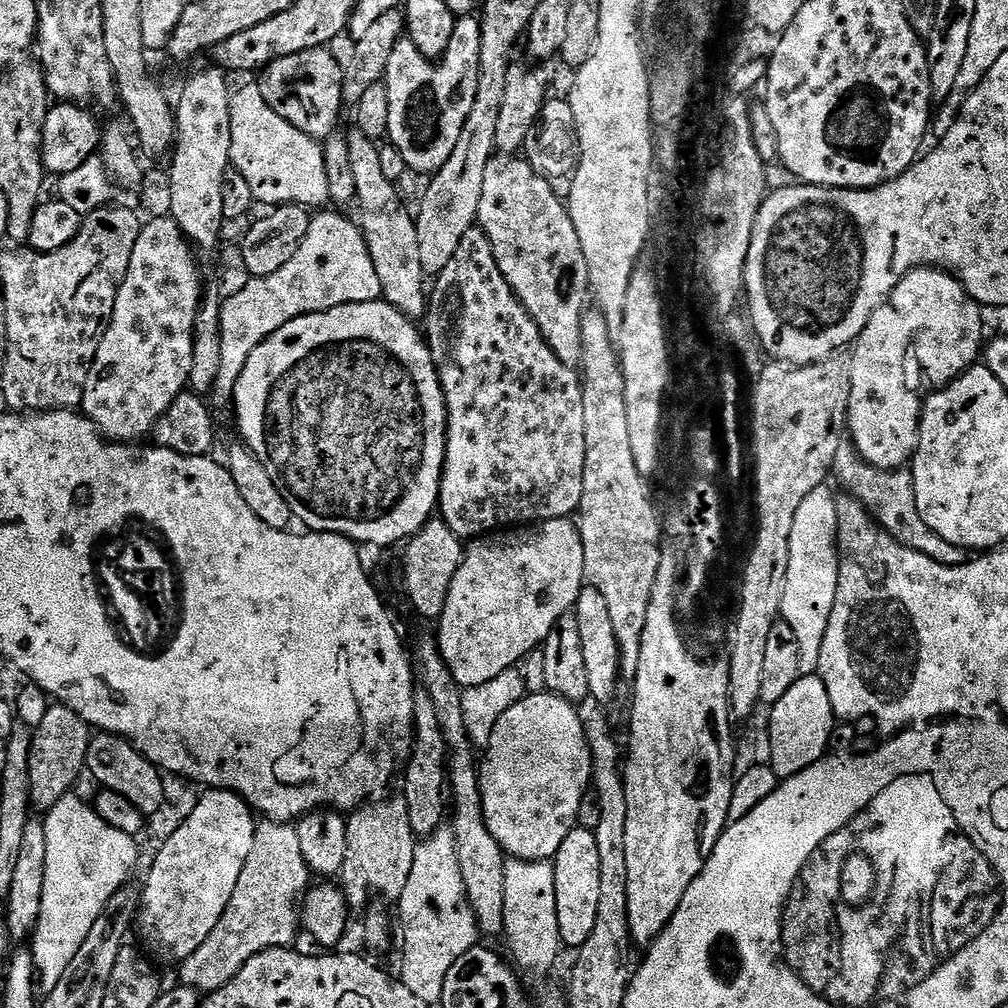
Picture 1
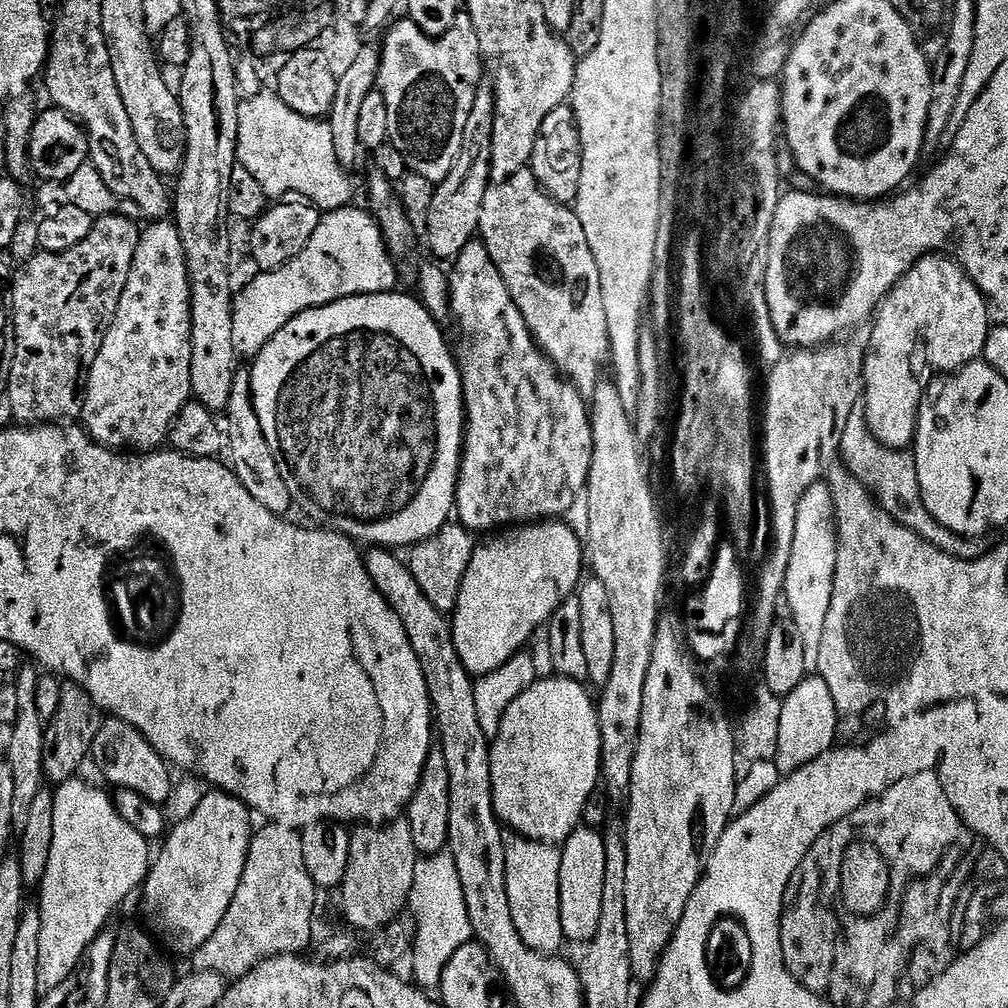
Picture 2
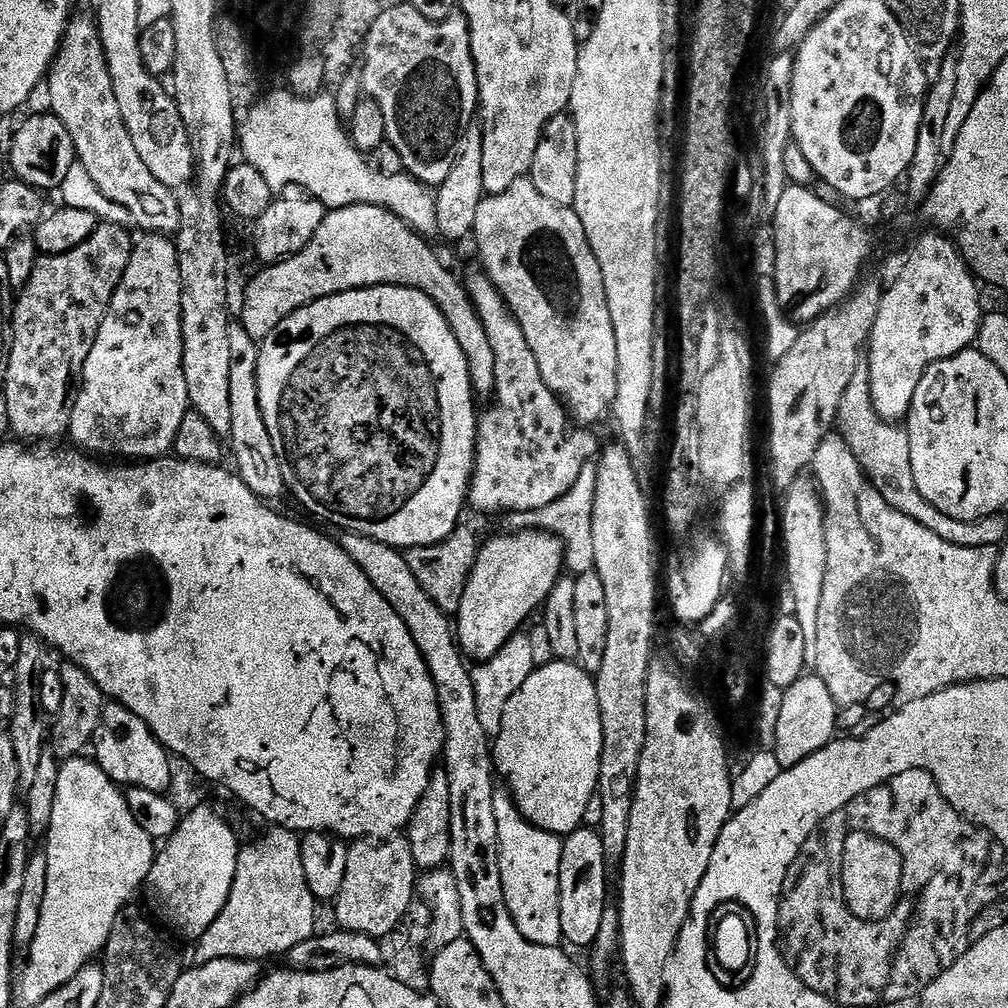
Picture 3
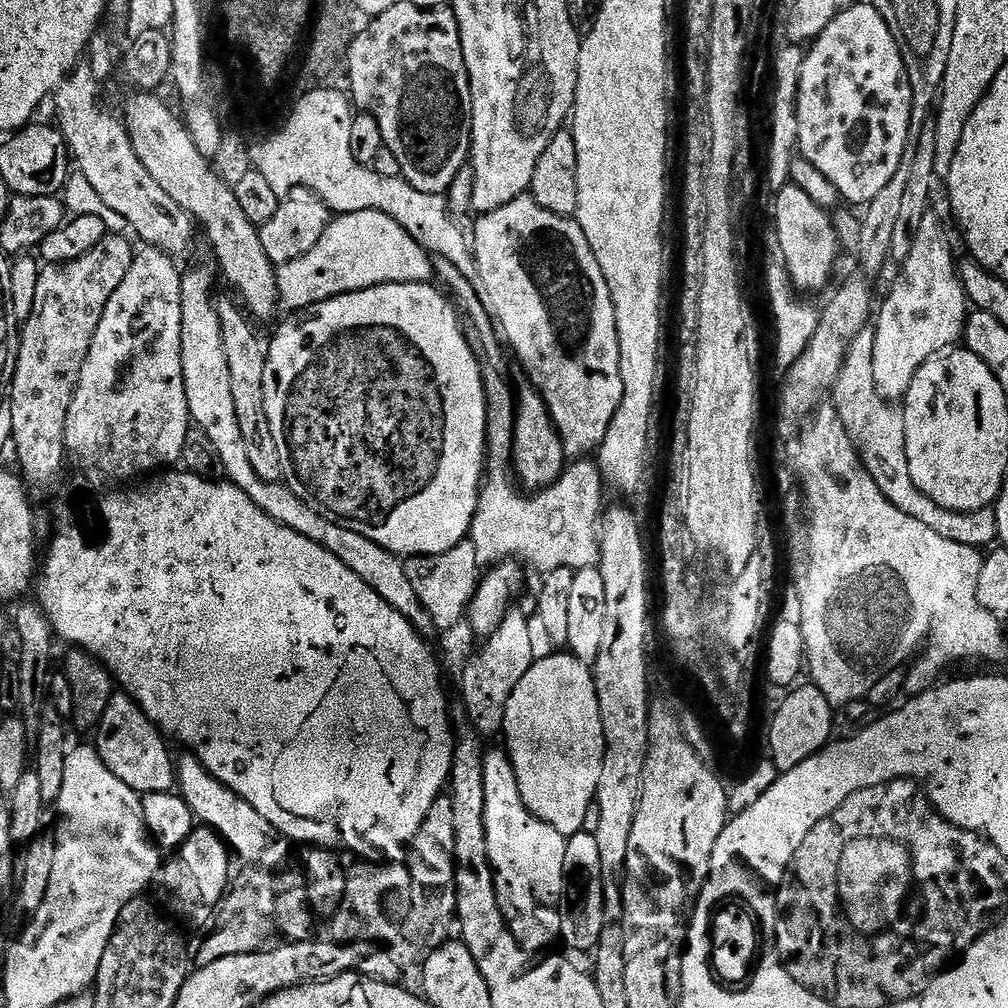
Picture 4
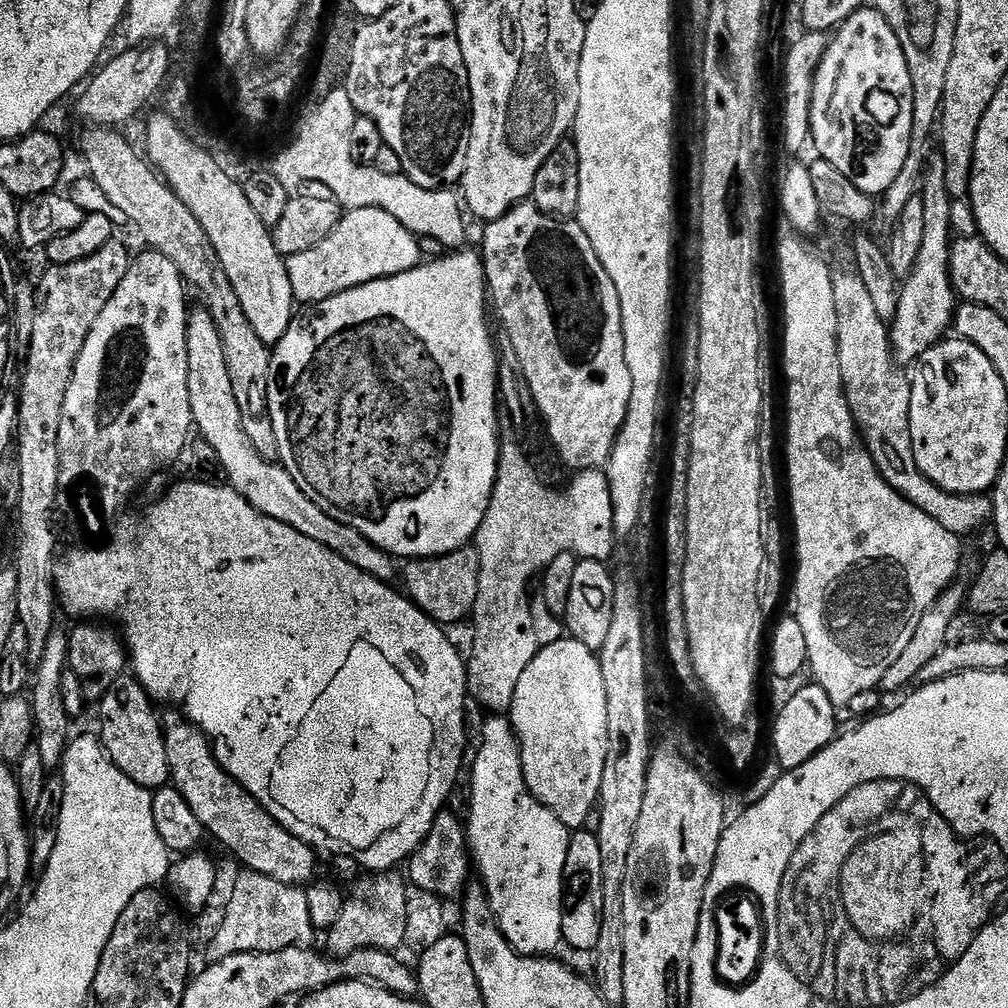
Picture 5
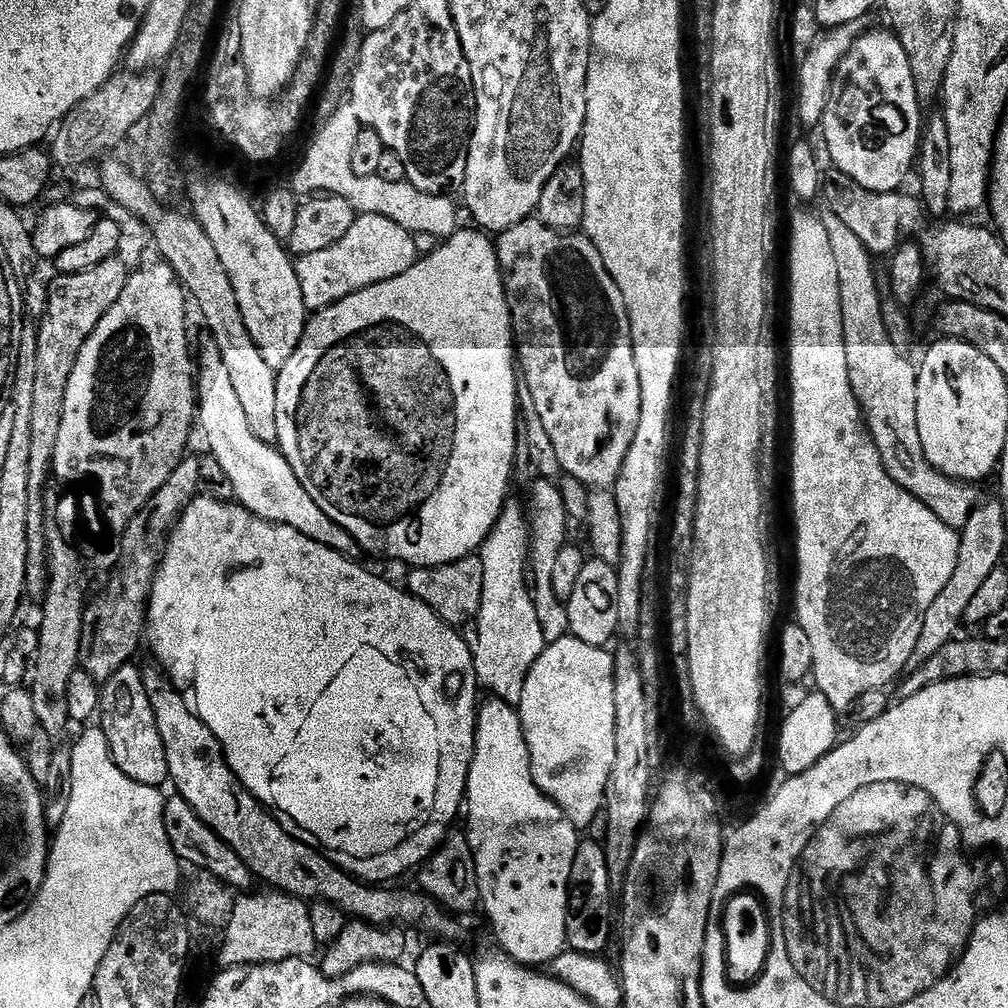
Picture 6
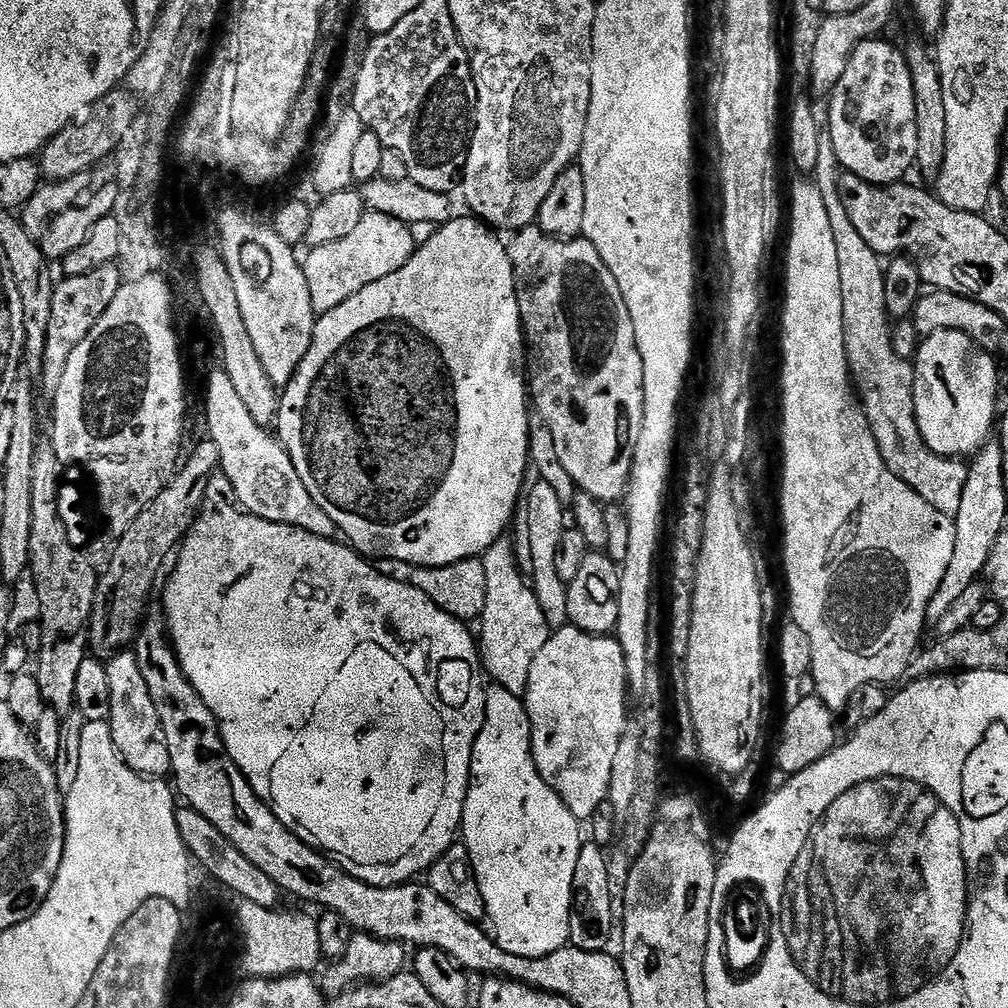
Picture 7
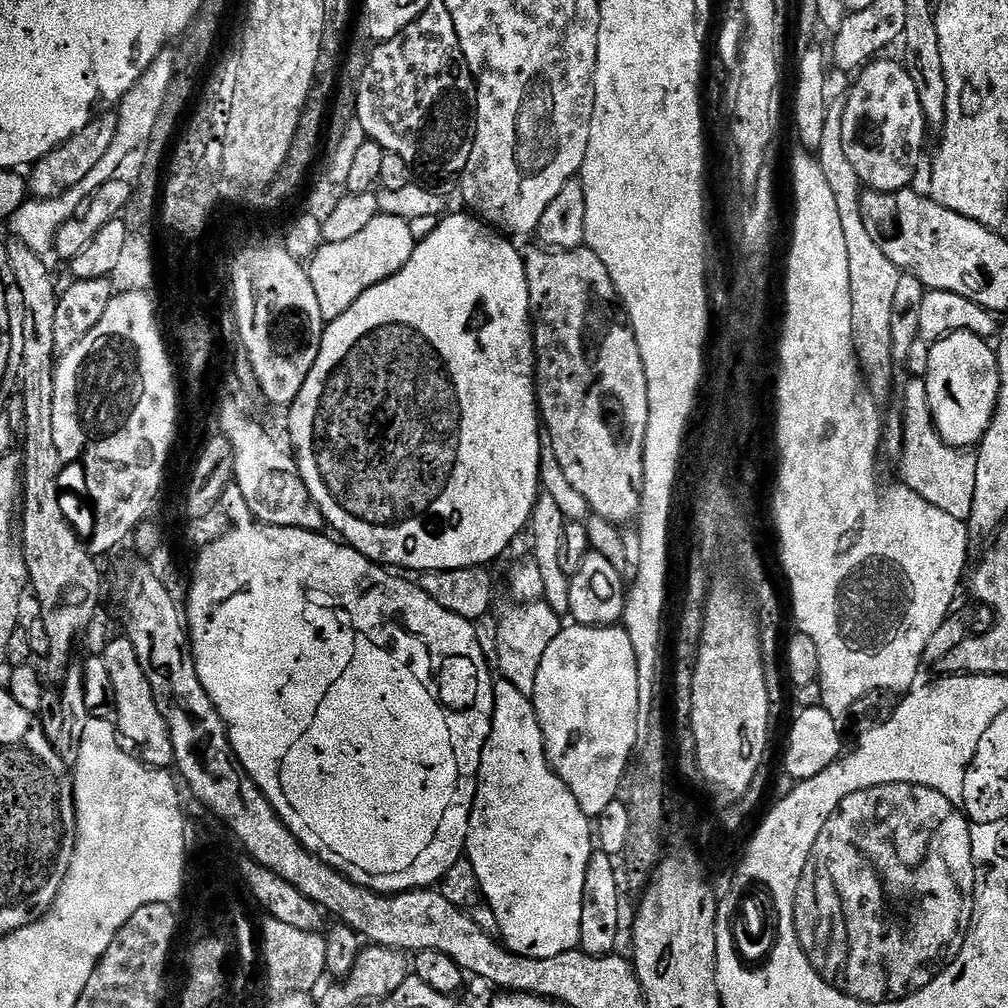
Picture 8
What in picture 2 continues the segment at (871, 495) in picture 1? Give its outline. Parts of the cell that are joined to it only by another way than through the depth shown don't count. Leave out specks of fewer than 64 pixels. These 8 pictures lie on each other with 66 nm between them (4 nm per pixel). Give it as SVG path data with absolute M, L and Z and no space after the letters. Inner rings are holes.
M863 411L852 412L850 418L846 418L838 437L838 456L839 452L844 459L841 460L843 467L847 468L848 473L858 478L858 482L862 482L862 486L872 493L881 510L893 516L898 523L909 528L914 534L918 534L926 542L930 542L930 546L934 546L938 551L959 560L973 560L978 556L985 556L993 548L994 540L991 535L971 538L959 536L949 528L942 527L933 518L920 497L915 455L908 450L887 448L884 444L879 444L868 429Z

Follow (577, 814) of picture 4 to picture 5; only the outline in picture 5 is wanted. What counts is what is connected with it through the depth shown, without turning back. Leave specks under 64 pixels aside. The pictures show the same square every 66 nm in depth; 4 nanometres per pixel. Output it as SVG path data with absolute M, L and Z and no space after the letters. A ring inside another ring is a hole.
M563 638L553 645L541 647L536 657L518 678L518 690L510 709L512 729L520 743L522 774L532 795L542 806L549 808L569 830L580 830L588 819L593 819L594 809L600 799L602 770L606 770L608 731L606 730L606 686L602 682L599 655L585 644Z

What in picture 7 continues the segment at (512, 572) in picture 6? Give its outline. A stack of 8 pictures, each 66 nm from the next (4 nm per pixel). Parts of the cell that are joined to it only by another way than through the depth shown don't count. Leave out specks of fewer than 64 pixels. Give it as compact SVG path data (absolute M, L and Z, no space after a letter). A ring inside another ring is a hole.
M508 538L490 546L482 559L486 566L486 610L478 621L481 632L478 643L482 649L484 670L495 683L511 692L524 694L528 691L530 668L550 635L546 614L539 605L533 585L524 584L524 576L516 565Z

